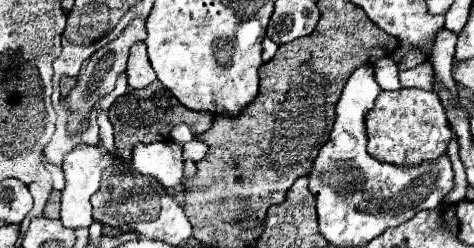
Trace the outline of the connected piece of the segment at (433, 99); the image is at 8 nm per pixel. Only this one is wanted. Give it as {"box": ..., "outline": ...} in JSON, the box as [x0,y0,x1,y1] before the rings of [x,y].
{"box":[366,88,450,164],"outline":[[[420,88],[382,92],[376,106],[366,116],[368,152],[370,156],[390,164],[420,164],[422,160],[436,160],[446,152],[450,142],[450,128],[446,108],[434,92]]]}

